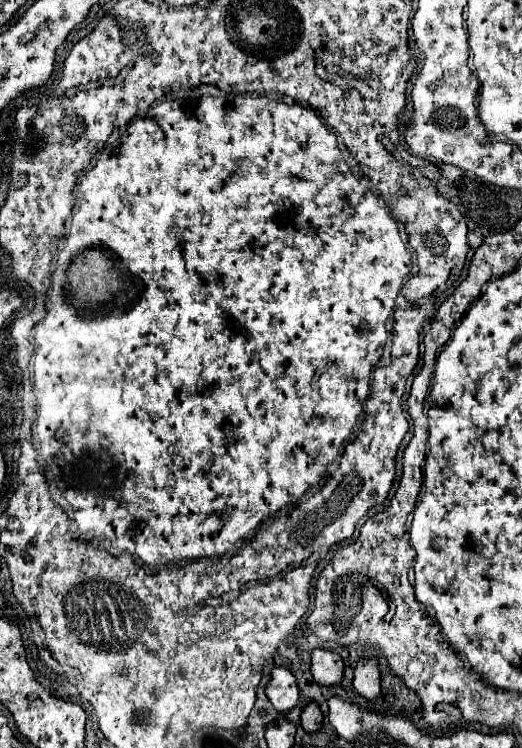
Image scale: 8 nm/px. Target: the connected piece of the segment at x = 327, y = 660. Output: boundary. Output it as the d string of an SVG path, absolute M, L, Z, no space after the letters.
M314 648L312 650L312 666L310 666L310 672L312 672L314 680L320 686L332 686L332 684L338 684L342 680L344 662L342 662L340 654L336 654L332 650Z

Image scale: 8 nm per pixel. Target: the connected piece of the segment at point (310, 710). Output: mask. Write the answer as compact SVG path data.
M310 702L302 708L302 714L300 714L300 722L302 722L302 728L306 732L316 732L322 728L322 710L316 702Z

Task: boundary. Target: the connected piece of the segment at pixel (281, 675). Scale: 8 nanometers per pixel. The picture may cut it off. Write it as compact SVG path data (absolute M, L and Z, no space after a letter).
M274 666L270 670L270 682L266 684L266 696L278 712L286 712L298 704L298 686L290 670Z

